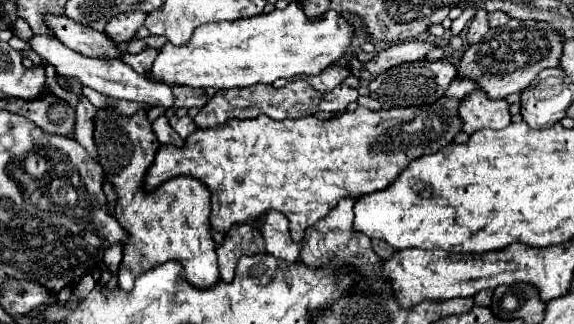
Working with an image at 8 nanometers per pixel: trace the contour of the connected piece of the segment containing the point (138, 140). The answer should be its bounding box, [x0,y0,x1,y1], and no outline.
[95,109,219,289]

